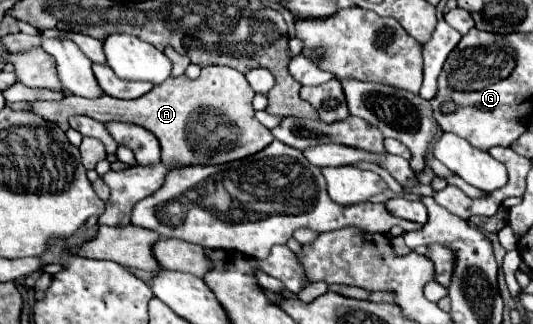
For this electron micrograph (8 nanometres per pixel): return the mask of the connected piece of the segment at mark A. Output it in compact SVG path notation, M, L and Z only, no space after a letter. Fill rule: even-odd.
M203 67L199 79L189 81L183 77L169 77L163 85L153 87L147 95L123 101L109 95L99 99L83 99L67 95L61 101L35 101L33 113L57 123L67 131L67 119L71 115L87 115L101 123L125 121L149 129L161 143L161 161L171 165L219 165L243 159L265 149L273 135L255 119L251 105L255 93L251 91L245 75L233 67ZM205 127L205 135L203 135Z

